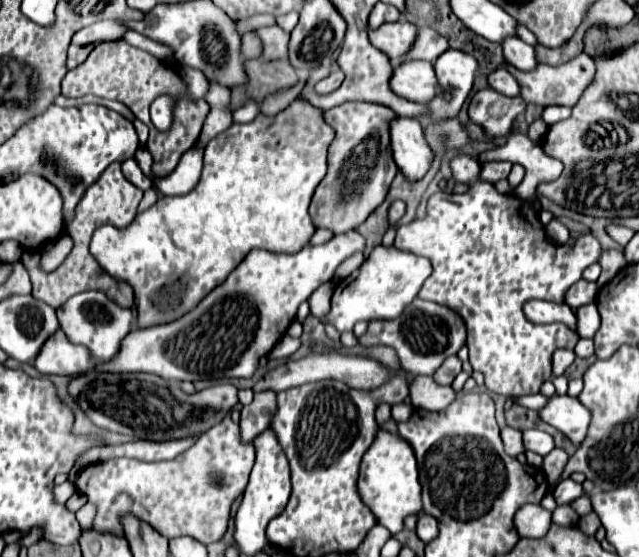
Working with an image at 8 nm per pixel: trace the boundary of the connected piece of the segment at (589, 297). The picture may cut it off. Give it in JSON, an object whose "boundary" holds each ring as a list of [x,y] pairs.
{"boundary":[[[578,280],[578,284],[574,284],[570,288],[570,292],[566,292],[566,304],[576,310],[584,304],[596,302],[598,296],[598,284],[596,282],[588,282],[588,280]]]}

